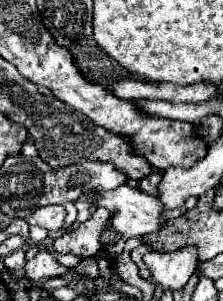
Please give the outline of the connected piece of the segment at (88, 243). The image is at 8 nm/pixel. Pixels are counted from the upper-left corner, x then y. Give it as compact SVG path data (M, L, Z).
M96 211L78 229L58 237L52 243L54 251L56 253L74 253L78 257L94 257L102 249L100 235L106 229L108 221L110 221L110 213L108 211Z

